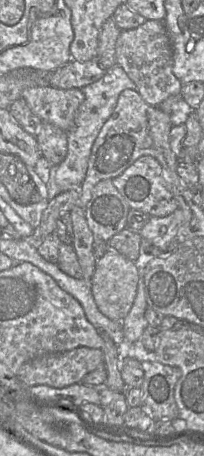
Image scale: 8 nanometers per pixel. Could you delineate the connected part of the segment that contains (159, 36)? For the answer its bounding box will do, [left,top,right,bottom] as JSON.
[116,20,182,107]

